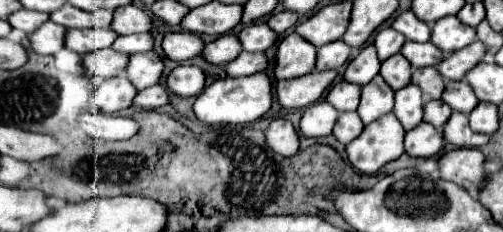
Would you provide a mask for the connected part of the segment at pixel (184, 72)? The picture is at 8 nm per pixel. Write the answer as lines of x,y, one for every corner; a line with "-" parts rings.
177,65
167,75
167,89
179,97
195,97
205,87
205,75
195,65

